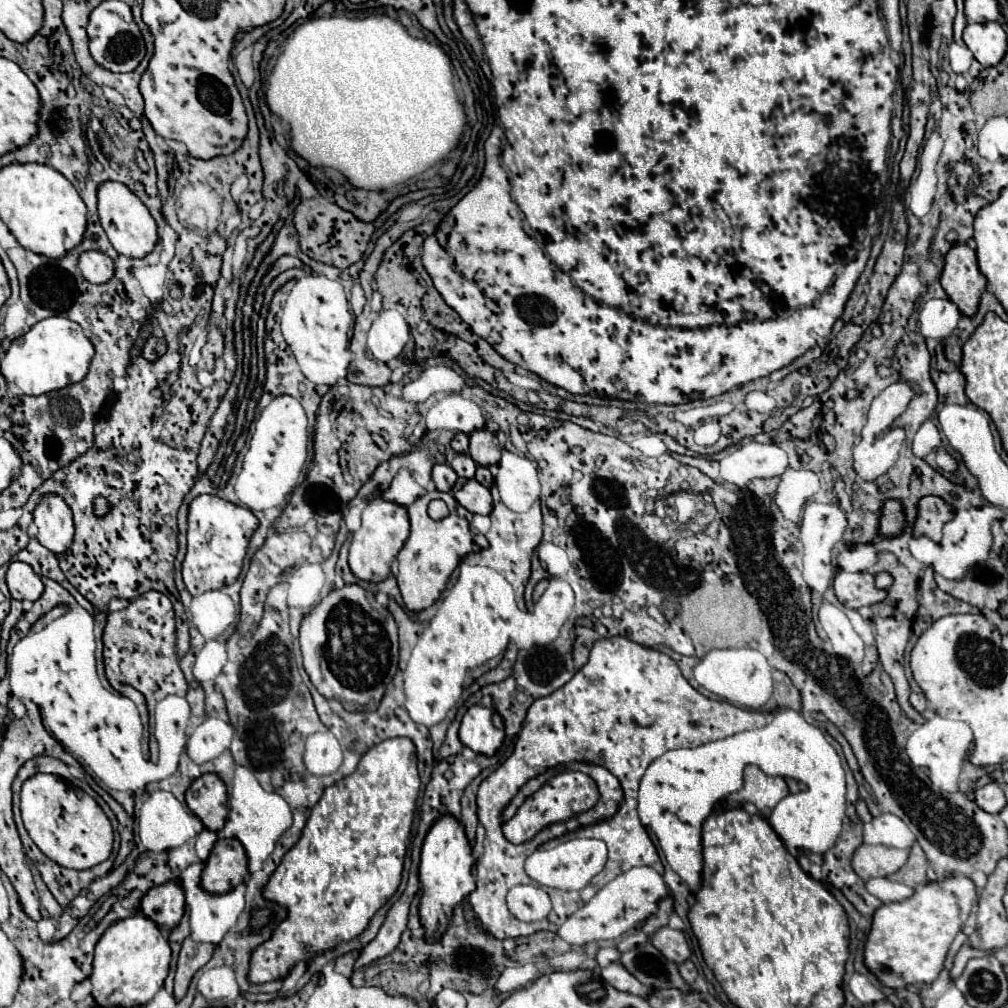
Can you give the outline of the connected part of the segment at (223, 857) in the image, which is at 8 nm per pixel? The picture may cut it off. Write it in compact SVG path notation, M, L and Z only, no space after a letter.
M219 838L205 864L201 882L207 892L221 894L233 890L249 874L247 852L237 838Z

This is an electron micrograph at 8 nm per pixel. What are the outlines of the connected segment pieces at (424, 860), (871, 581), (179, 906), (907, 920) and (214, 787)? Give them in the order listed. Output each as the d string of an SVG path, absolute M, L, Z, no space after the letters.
M443 814L435 820L431 830L427 832L421 848L421 862L419 862L419 880L421 880L421 904L419 904L419 918L423 928L427 930L427 940L439 940L439 934L447 928L447 922L453 914L455 904L469 896L475 890L475 874L473 874L475 858L469 838L461 820L451 814Z
M839 570L833 580L833 590L837 600L847 608L871 606L885 600L887 592L875 588L875 578L867 572L843 572Z
M179 880L151 888L141 900L141 912L159 928L175 928L185 910L185 892Z
M961 876L961 878L947 878L941 884L939 882L925 884L925 886L917 888L913 892L913 896L909 896L907 900L891 902L891 904L881 904L875 910L875 914L873 914L873 926L871 926L871 932L869 932L867 942L865 942L863 958L865 958L867 970L883 986L893 988L893 990L907 988L909 984L919 986L919 984L935 982L935 978L943 970L943 962L945 962L945 956L949 952L951 942L955 940L957 932L967 922L967 916L969 916L973 900L975 900L975 884L973 884L973 880Z
M209 772L193 780L185 794L187 806L195 816L199 816L205 824L205 828L219 832L223 828L223 822L227 818L227 788L223 780Z

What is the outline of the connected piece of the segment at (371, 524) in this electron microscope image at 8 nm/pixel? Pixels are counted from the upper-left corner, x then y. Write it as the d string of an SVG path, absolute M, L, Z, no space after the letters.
M381 494L373 496L363 510L361 528L355 530L353 540L351 540L349 568L353 570L353 574L367 582L381 582L383 578L387 578L387 574L391 574L393 558L397 556L397 552L401 550L401 546L405 544L409 536L409 528L411 528L409 514L405 506L381 498Z

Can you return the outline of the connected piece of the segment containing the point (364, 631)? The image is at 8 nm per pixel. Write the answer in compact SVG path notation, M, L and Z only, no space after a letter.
M345 584L343 588L331 590L311 612L303 616L299 642L305 672L309 674L311 684L319 690L319 694L323 694L327 700L335 698L355 708L377 710L385 688L393 682L399 668L399 636L393 614L385 606L381 606L371 592L367 592L359 584Z

